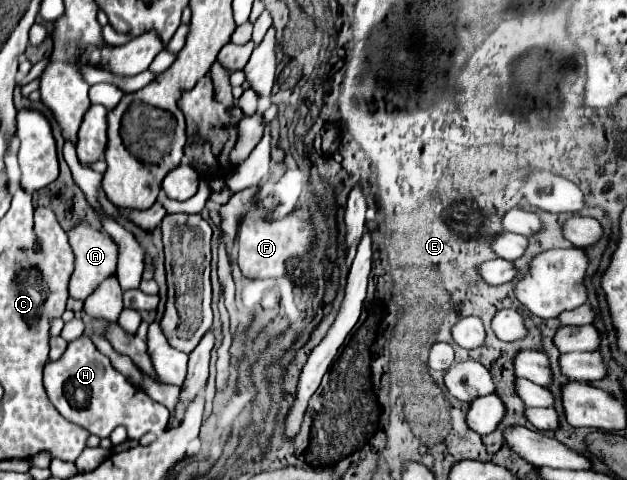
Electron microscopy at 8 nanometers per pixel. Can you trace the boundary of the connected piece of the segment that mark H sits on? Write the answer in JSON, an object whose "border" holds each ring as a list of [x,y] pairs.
{"border":[[[87,335],[71,341],[59,361],[49,361],[45,365],[43,385],[51,403],[65,419],[85,427],[101,439],[109,437],[117,425],[127,427],[129,439],[141,439],[147,431],[159,435],[167,427],[167,407],[153,401],[143,389],[135,387],[119,371],[115,371],[111,361],[99,353]]]}

